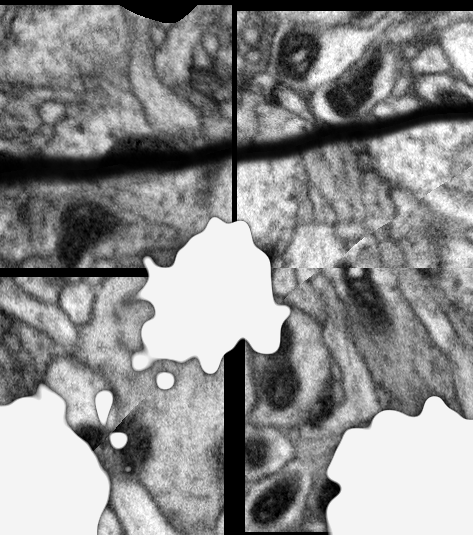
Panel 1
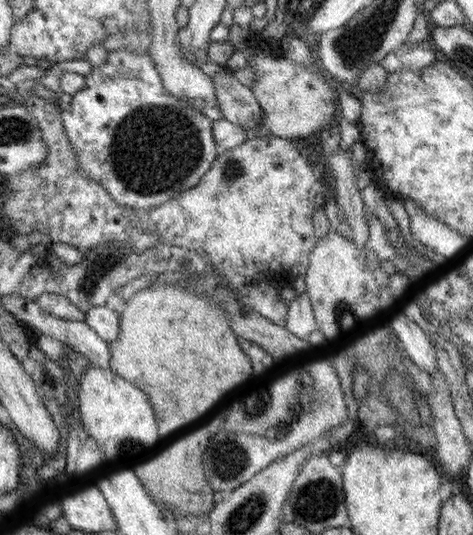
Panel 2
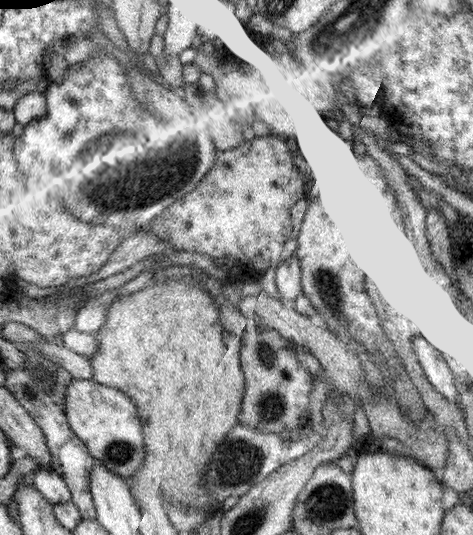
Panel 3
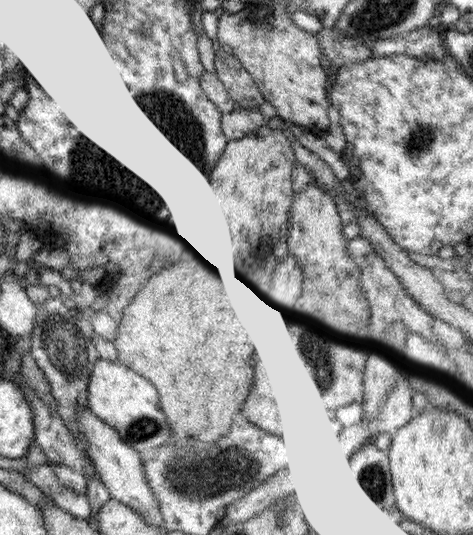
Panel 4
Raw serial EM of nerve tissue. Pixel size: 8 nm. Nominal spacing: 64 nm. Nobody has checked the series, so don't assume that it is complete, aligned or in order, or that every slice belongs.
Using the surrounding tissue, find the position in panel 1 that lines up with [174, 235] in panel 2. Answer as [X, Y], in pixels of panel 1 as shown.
[166, 213]

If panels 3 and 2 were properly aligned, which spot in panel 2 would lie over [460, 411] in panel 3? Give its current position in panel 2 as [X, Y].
[449, 393]

